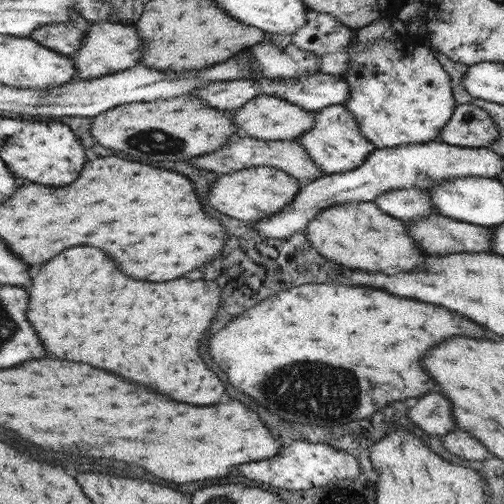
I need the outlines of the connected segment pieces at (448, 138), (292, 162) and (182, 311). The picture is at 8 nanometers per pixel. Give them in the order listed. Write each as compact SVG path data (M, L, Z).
M458 104L438 140L457 147L480 148L488 147L496 137L500 137L500 130L490 112L474 104Z
M235 134L231 138L231 142L224 143L218 151L212 151L208 154L194 156L186 160L188 164L209 170L218 174L228 174L250 167L272 167L280 169L294 176L303 183L313 181L314 179L324 175L324 172L318 168L318 164L310 158L310 152L304 150L296 140L258 140L258 138L250 138L250 136L242 136Z
M70 248L68 252L60 252L54 260L42 266L32 286L32 324L36 324L36 332L40 332L40 340L44 340L44 348L48 348L50 358L96 364L96 368L104 368L106 372L116 372L124 376L124 380L136 380L136 384L144 384L148 388L156 388L156 392L164 392L164 396L172 396L174 400L186 400L186 404L216 404L224 386L218 376L202 362L200 356L200 338L206 328L212 324L218 304L220 304L220 288L210 280L186 280L178 282L140 282L124 276L110 256L106 256L98 248Z

